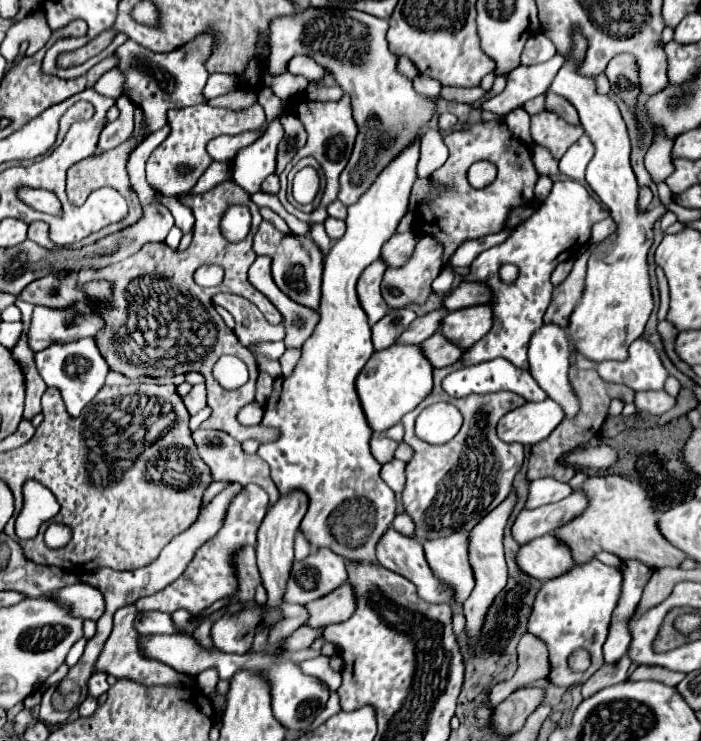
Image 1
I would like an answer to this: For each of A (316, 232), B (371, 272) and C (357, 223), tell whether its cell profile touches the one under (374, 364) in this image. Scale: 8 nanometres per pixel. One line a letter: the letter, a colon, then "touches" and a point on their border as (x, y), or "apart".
A: apart
B: apart
C: touches (359, 398)

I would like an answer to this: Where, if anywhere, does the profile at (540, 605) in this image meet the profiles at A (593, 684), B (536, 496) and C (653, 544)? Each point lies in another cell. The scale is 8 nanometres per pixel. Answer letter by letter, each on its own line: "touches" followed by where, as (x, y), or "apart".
A: touches (593, 673)
B: apart
C: touches (585, 563)

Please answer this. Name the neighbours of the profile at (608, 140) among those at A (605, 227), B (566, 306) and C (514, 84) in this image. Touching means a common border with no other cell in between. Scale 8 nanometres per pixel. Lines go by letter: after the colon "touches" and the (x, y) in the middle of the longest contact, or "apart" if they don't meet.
A: touches (610, 233)
B: touches (582, 291)
C: touches (557, 72)

